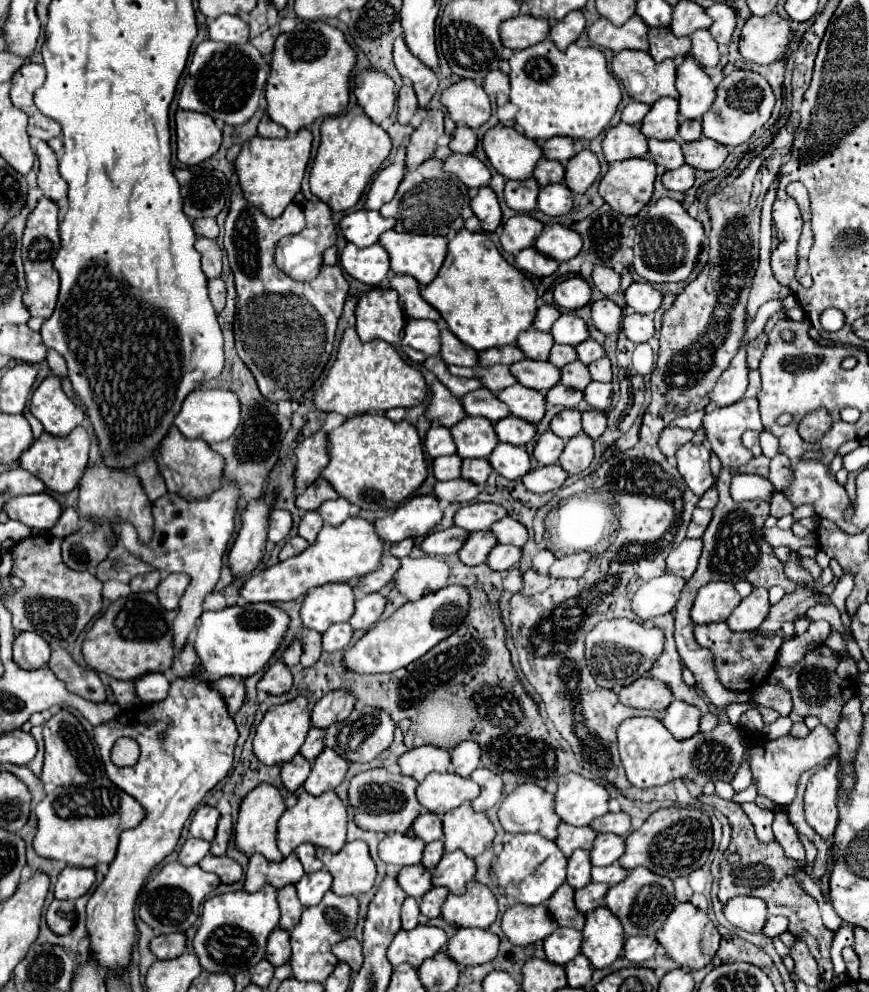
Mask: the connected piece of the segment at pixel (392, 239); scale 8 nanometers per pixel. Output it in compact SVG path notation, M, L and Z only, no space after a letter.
M384 231L378 241L390 257L390 269L398 275L412 275L420 285L430 283L440 271L448 241L444 237Z

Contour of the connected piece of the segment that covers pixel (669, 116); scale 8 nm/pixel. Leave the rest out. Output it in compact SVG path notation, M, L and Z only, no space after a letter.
M672 97L658 99L642 121L642 133L646 137L668 141L678 133L678 101Z

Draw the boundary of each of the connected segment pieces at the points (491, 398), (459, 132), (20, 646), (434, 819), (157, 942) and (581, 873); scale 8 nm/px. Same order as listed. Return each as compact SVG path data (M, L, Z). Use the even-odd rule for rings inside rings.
M480 387L474 393L466 393L466 397L462 399L462 407L466 411L466 415L474 415L474 417L484 417L492 423L504 419L510 415L508 407L488 389Z
M458 125L450 137L450 149L454 153L472 153L476 147L476 133L466 125Z
M20 633L14 641L14 663L22 669L40 669L50 659L48 643L36 633Z
M424 811L424 813L420 813L420 815L416 817L416 821L412 823L412 831L414 831L416 837L420 837L424 843L442 839L442 821L440 821L438 815Z
M172 933L172 935L160 935L150 941L150 951L156 955L156 959L174 959L180 957L186 949L186 937L184 933Z
M576 849L572 853L572 857L568 859L568 875L566 875L566 883L572 889L580 889L584 885L590 883L590 855L584 849Z

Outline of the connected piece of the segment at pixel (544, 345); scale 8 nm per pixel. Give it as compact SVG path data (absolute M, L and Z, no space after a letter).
M528 329L528 331L520 333L516 345L522 349L522 353L526 353L526 357L530 357L534 361L546 361L548 351L554 345L554 339L550 333L544 333L538 329Z

